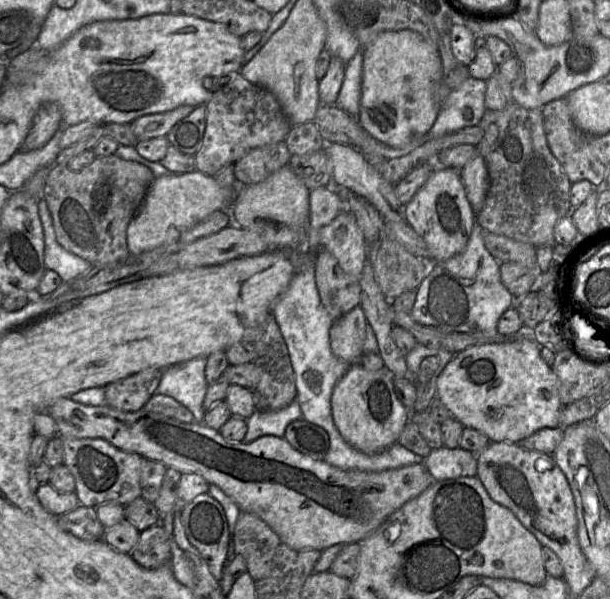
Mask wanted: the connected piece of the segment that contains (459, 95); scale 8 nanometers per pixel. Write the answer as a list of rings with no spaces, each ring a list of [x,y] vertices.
[[[469,76],[456,90],[452,90],[440,105],[434,124],[425,137],[439,138],[476,126],[486,110],[485,92],[486,81]]]

